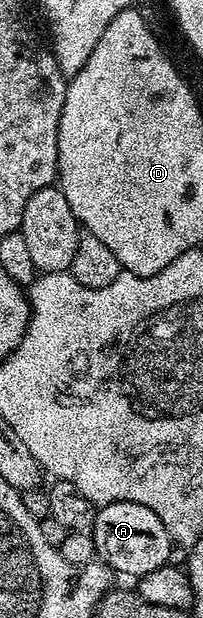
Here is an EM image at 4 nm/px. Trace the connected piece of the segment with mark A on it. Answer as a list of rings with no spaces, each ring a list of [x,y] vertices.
[[[117,501],[101,506],[94,514],[94,552],[103,565],[110,566],[115,574],[123,573],[126,577],[137,579],[156,571],[156,567],[171,560],[172,542],[164,523],[156,516],[156,511],[140,503]]]

